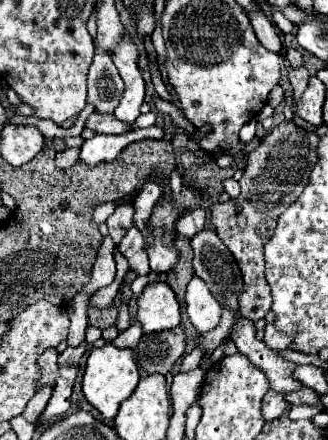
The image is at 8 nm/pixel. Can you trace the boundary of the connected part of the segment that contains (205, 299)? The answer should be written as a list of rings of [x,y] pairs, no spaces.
[[[193,277],[189,281],[185,305],[187,305],[187,315],[199,333],[213,331],[219,325],[223,307],[215,301],[211,291],[199,277]]]

